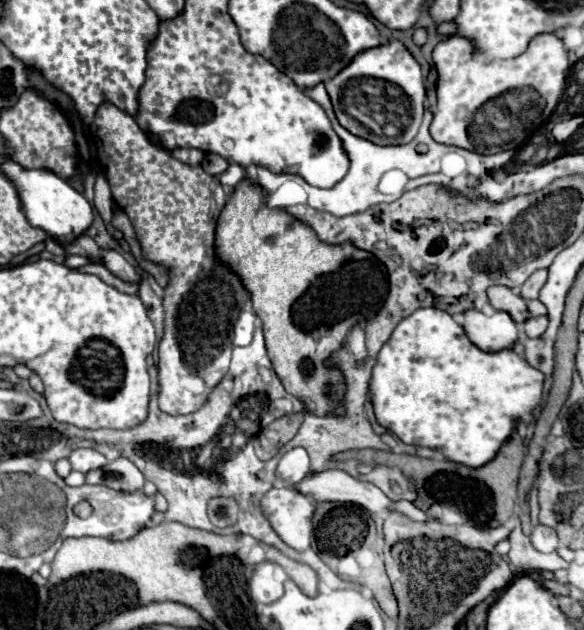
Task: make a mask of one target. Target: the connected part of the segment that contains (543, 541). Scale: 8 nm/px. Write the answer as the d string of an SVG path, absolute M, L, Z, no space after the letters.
M536 525L530 539L532 539L534 547L542 553L552 553L552 551L558 549L558 537L556 537L556 531L552 527Z

